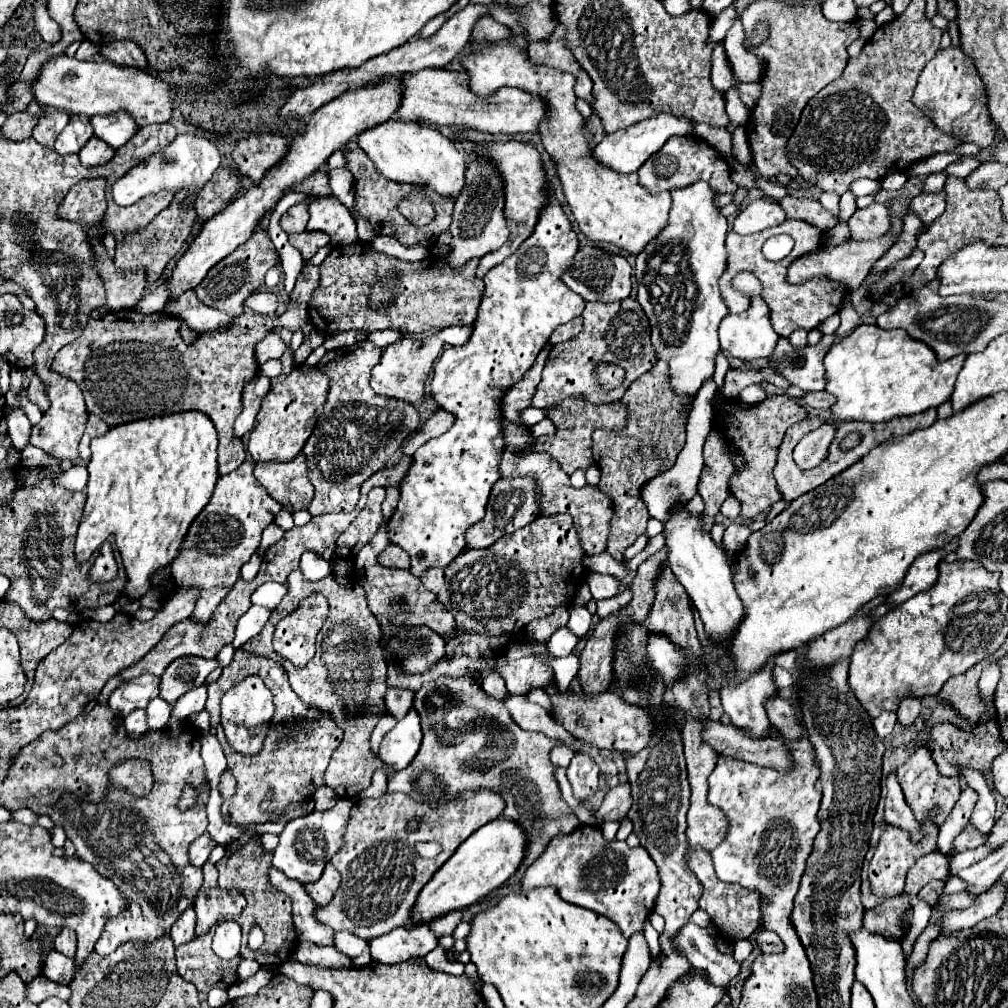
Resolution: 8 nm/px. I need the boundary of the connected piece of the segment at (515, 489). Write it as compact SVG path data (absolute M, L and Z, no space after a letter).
M501 477L489 497L487 515L483 521L475 523L467 531L467 545L469 549L485 549L487 545L493 545L503 535L511 535L517 529L529 525L533 519L539 517L539 505L537 505L537 483L529 481L527 477Z

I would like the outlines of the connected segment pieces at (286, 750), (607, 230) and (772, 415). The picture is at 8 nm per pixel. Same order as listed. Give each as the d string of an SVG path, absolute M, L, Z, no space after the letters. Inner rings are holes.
M237 649L233 663L223 669L221 677L215 683L209 685L209 697L207 697L205 709L209 711L211 727L216 728L217 739L219 739L222 748L225 749L225 757L229 761L227 767L237 777L237 793L235 793L235 797L227 799L221 805L223 819L227 823L237 825L237 827L251 825L251 823L269 823L269 821L273 821L273 815L285 813L291 803L311 799L315 789L325 785L323 773L325 773L325 769L329 765L329 759L331 759L333 751L339 747L339 743L343 739L343 731L335 723L317 725L317 721L321 721L321 719L331 719L331 715L327 711L317 709L313 705L311 705L311 709L307 709L307 705L303 701L299 701L299 705L303 705L303 707L297 709L297 693L291 689L283 665L275 663L273 659L267 659L267 657L247 653L245 649ZM249 673L259 675L265 681L265 685L271 689L273 697L275 697L273 723L283 723L285 727L295 727L297 725L297 729L285 729L285 733L267 733L259 755L249 755L247 757L247 755L241 755L241 753L233 751L226 742L221 726L220 705L215 705L215 701L219 701L220 704L223 693L227 689L231 689L233 685L241 683ZM269 791L273 793L271 805L269 805L267 811L261 811L259 805L267 797Z
M489 45L461 59L465 71L469 73L469 87L477 95L495 93L499 87L517 87L527 93L539 95L547 103L547 113L543 125L537 129L545 151L553 157L557 165L557 175L563 183L563 193L575 215L575 221L585 237L591 241L613 243L631 255L641 253L641 249L659 235L667 225L671 195L659 193L651 195L639 181L637 173L621 175L599 161L593 161L591 139L593 133L587 129L587 121L575 107L577 95L573 91L575 77L561 69L551 69L547 65L535 65L529 59L527 47L521 45Z
M771 395L757 405L743 405L737 399L725 399L723 407L713 415L713 429L721 431L729 447L741 453L745 461L745 469L735 469L731 475L729 491L741 503L741 517L755 519L759 513L769 509L773 503L781 499L779 489L773 479L773 465L777 461L777 445L781 445L785 431L797 421L805 419L807 411L799 403L795 403L789 395Z

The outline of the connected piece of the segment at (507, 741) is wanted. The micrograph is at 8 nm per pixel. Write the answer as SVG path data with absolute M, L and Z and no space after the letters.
M439 677L429 681L415 693L413 709L421 717L423 743L413 765L389 779L389 793L401 791L431 807L445 805L465 789L487 787L501 793L507 803L503 819L517 821L523 833L527 833L525 859L505 885L519 883L525 869L541 857L553 837L579 827L577 817L561 797L555 767L549 761L549 753L559 739L517 727L505 705L491 699L477 683L469 683L469 677Z

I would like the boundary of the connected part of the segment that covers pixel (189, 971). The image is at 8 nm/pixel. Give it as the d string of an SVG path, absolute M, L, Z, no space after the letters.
M213 929L181 947L177 947L177 973L207 993L213 987L229 989L237 981L237 961L223 961L211 949Z

